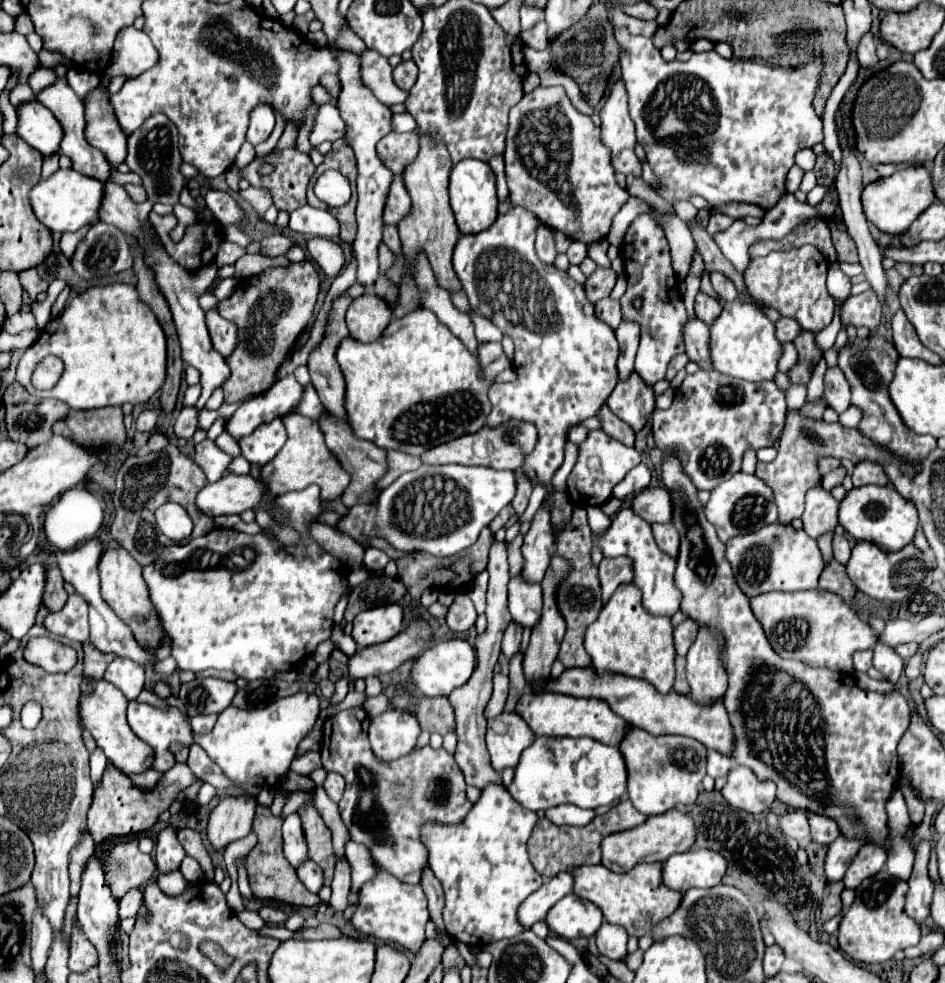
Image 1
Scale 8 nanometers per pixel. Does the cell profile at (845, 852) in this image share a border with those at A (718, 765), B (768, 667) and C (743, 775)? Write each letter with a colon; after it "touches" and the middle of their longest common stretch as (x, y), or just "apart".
A: apart
B: touches (852, 837)
C: apart

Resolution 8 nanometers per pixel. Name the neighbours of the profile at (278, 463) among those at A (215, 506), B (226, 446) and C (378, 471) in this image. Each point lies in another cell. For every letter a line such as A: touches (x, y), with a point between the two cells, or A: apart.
A: touches (265, 484)
B: apart
C: touches (335, 456)

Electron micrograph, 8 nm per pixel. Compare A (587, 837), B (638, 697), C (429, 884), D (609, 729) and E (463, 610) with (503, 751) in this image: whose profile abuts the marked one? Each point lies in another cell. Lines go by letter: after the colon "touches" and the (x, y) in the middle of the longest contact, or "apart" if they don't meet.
A: apart
B: apart
C: apart
D: touches (525, 722)
E: apart

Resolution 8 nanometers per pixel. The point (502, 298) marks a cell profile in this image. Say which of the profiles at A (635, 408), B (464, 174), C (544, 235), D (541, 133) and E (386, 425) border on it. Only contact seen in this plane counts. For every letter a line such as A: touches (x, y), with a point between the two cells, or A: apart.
A: touches (610, 392)
B: touches (482, 230)
C: touches (535, 249)
D: touches (529, 210)
E: touches (489, 402)

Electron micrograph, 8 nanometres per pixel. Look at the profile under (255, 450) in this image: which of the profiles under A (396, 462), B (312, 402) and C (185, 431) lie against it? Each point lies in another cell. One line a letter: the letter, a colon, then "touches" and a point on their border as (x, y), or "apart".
A: apart
B: apart
C: apart

